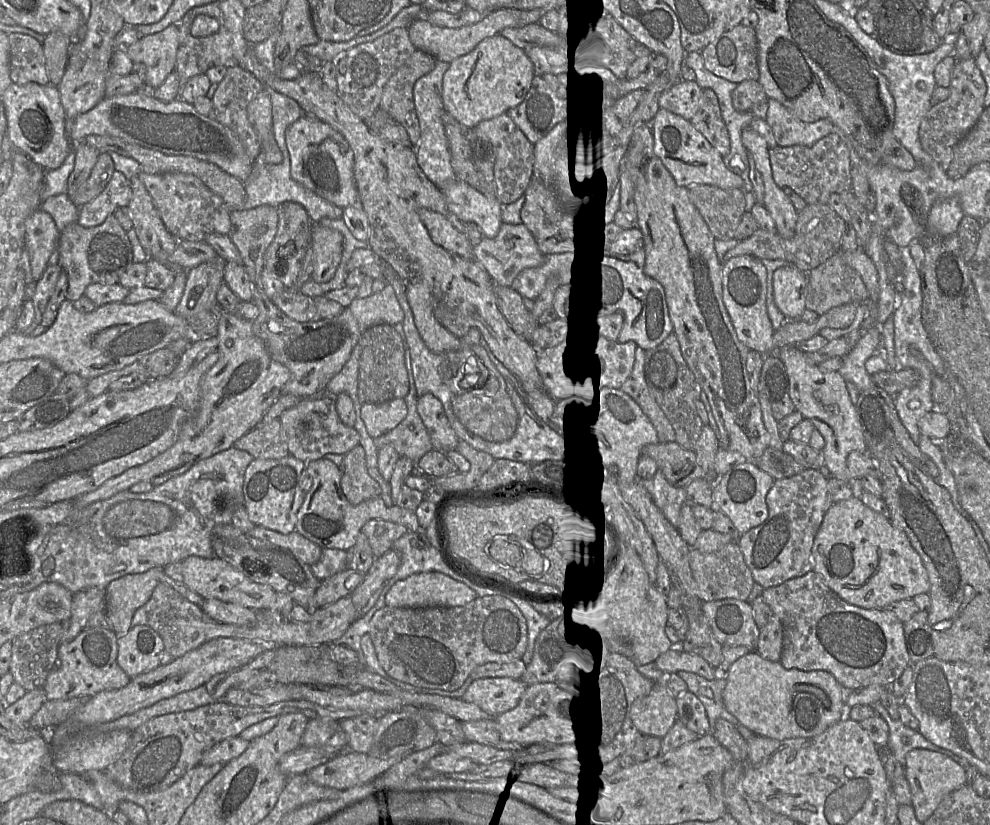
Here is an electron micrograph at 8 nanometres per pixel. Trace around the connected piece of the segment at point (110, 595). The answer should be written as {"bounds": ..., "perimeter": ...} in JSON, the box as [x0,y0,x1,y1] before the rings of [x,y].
{"bounds":[106,567,164,637],"perimeter":[[[154,567],[143,573],[125,575],[112,581],[106,587],[106,617],[109,621],[110,629],[118,637],[126,634],[132,628],[131,622],[134,613],[148,602],[156,586],[162,582],[162,573],[164,573],[164,567]]]}

